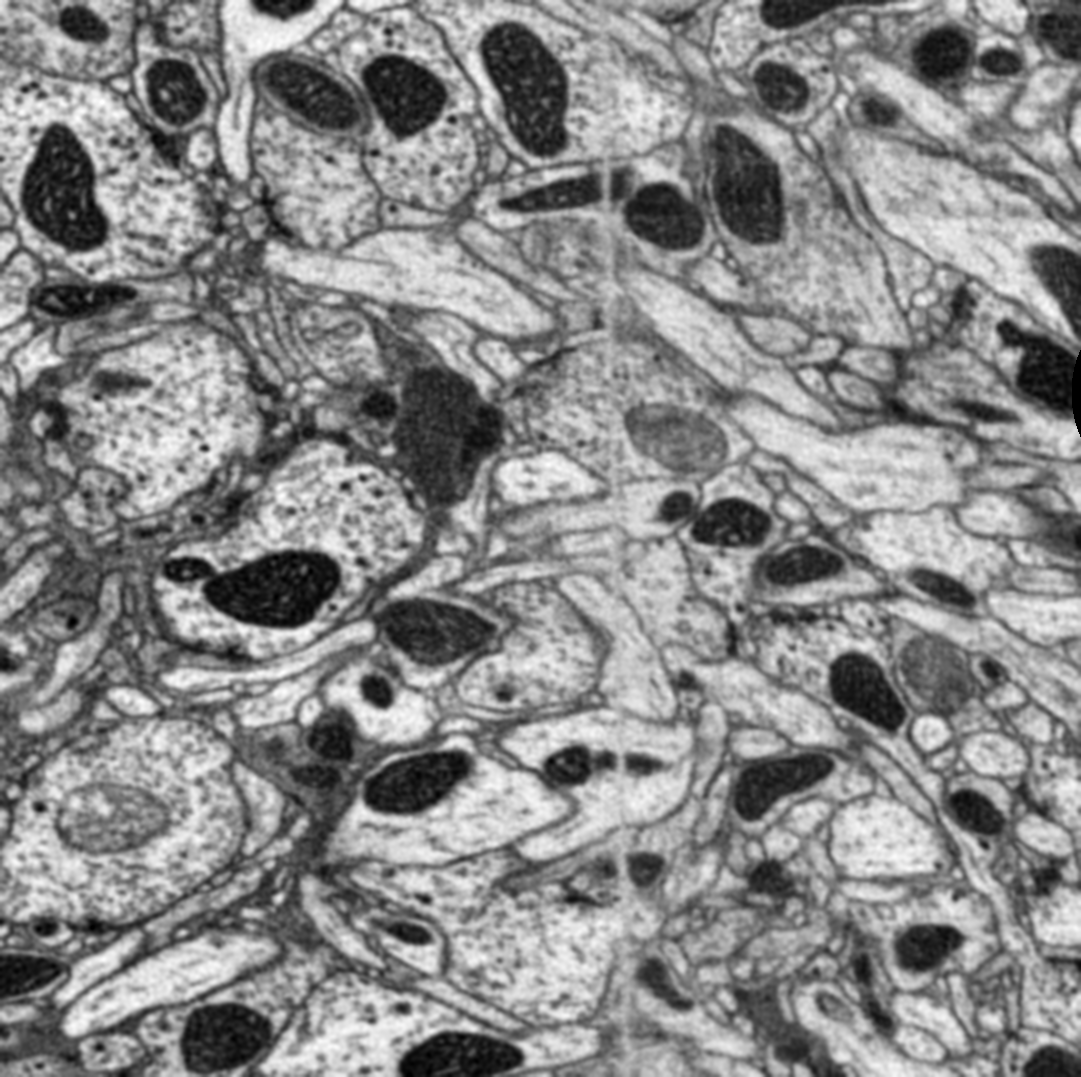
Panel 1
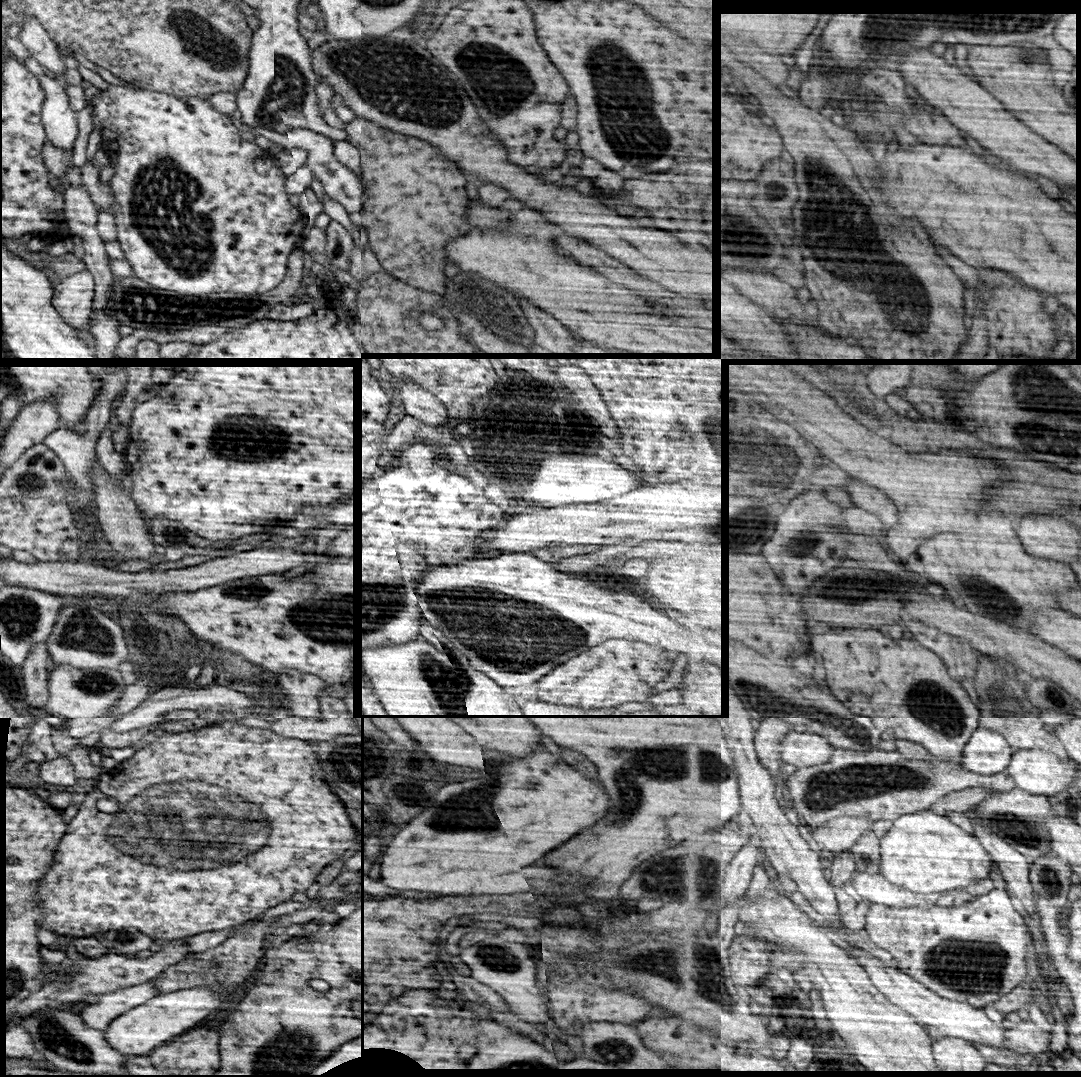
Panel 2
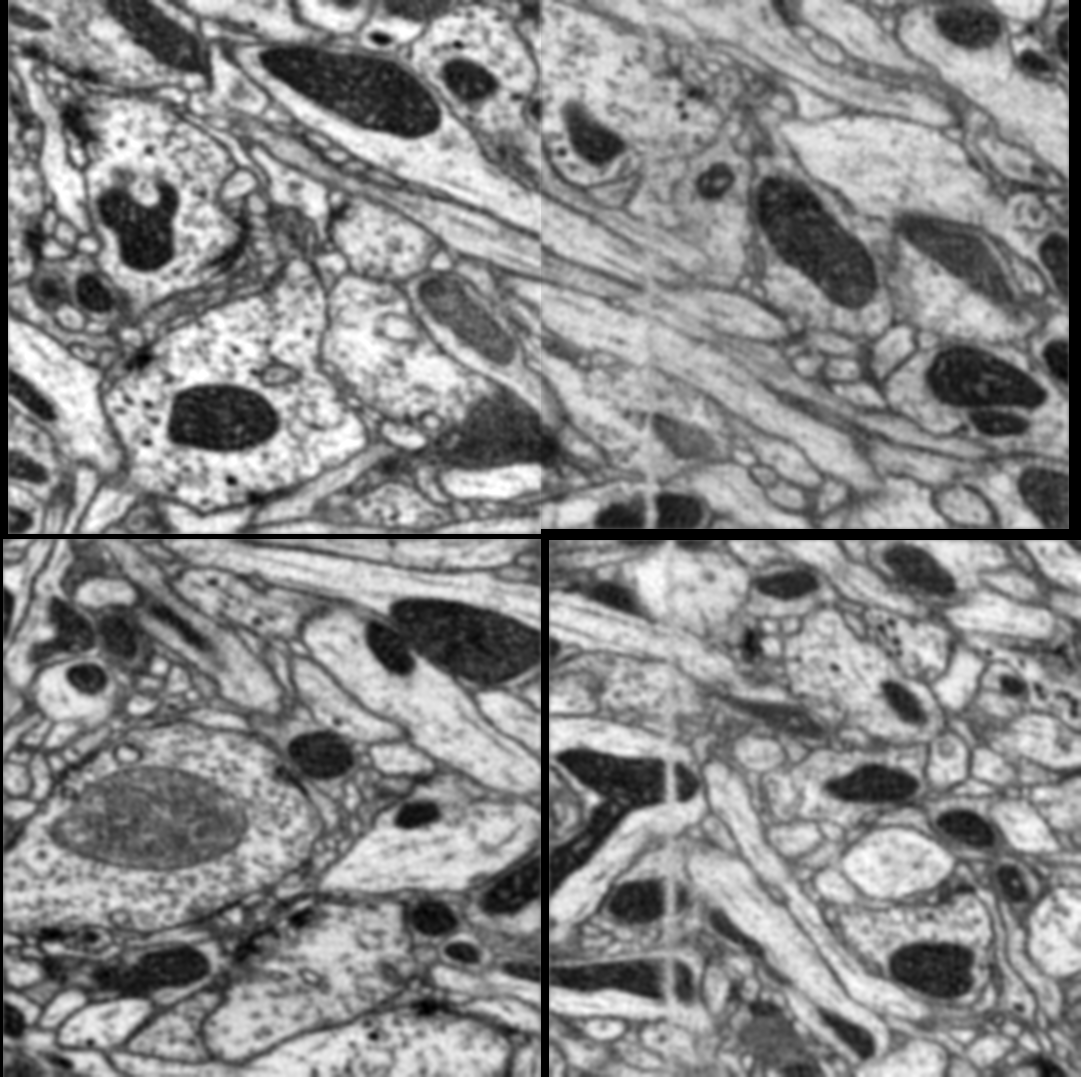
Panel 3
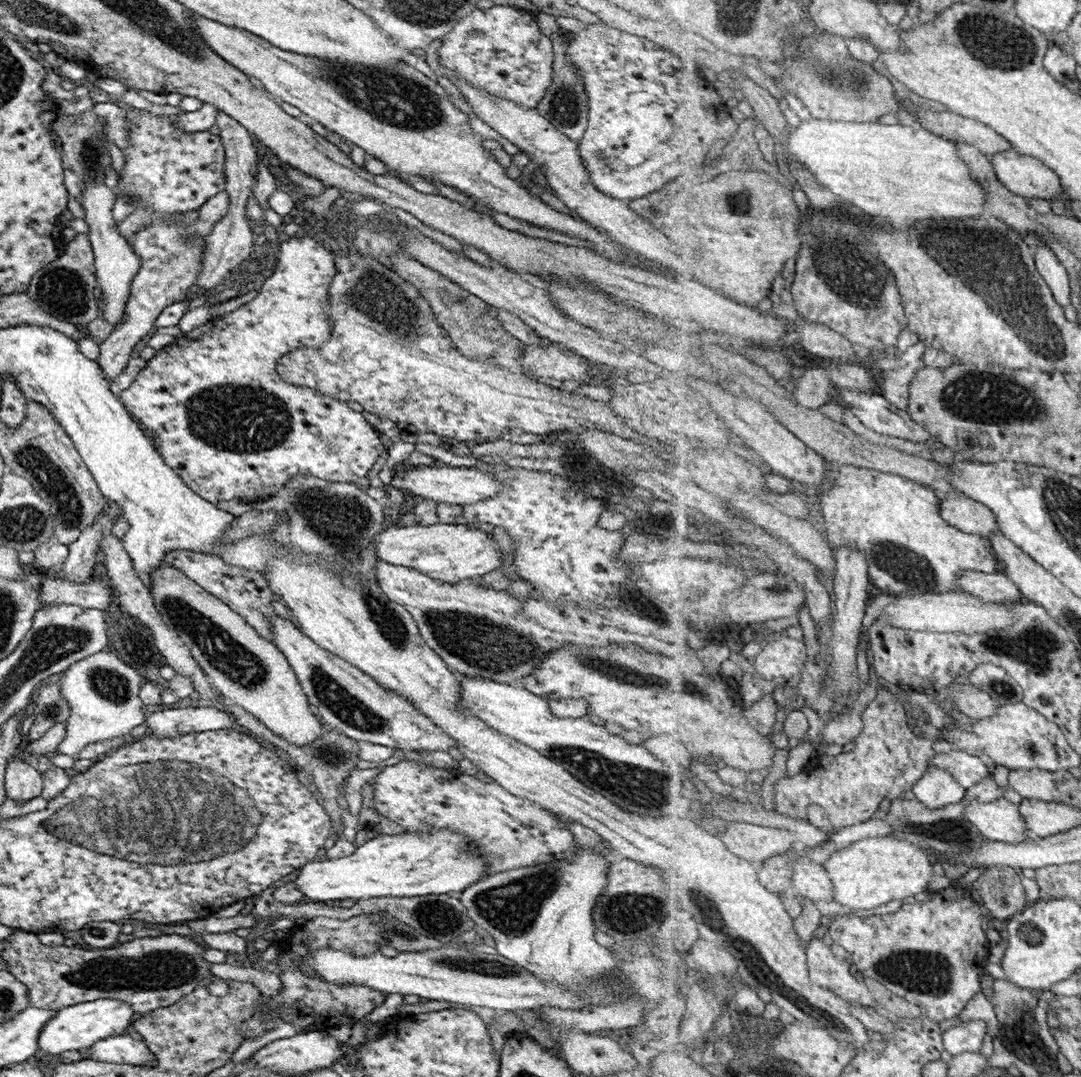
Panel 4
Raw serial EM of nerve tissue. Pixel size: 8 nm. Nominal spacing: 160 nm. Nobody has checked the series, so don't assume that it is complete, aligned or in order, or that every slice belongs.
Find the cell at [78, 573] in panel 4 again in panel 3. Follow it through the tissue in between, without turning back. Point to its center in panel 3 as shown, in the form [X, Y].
[196, 425]

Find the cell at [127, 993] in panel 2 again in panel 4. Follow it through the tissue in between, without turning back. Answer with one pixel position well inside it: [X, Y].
[13, 1041]

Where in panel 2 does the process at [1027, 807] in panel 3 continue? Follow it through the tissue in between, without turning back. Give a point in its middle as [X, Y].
[1070, 842]

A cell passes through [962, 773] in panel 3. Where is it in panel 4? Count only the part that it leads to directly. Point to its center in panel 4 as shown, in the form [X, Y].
[940, 788]

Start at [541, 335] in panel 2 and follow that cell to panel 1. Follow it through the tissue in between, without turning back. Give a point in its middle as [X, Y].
[497, 356]

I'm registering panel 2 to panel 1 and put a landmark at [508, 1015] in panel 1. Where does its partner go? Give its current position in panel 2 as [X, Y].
[569, 1010]

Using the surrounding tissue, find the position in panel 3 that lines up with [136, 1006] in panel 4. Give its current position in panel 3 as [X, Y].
[131, 1013]

